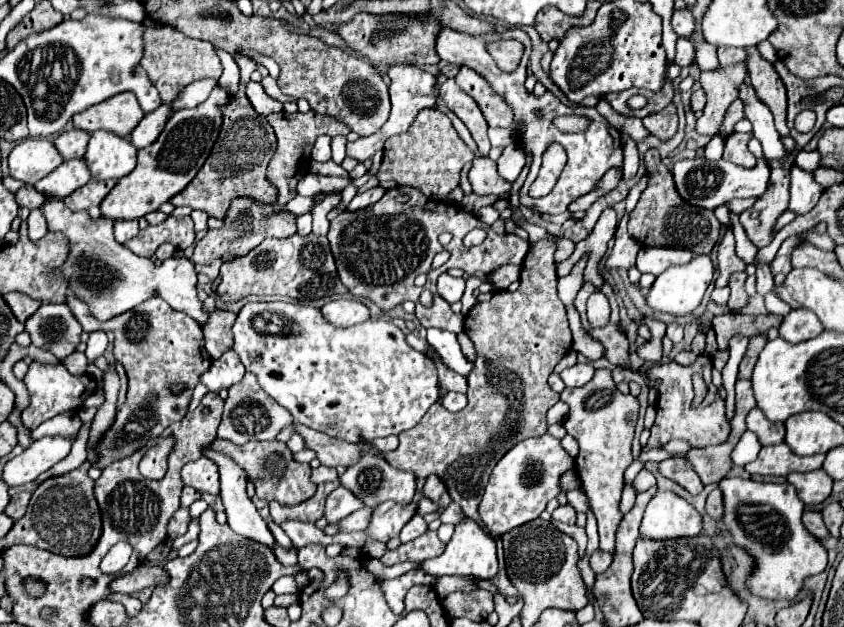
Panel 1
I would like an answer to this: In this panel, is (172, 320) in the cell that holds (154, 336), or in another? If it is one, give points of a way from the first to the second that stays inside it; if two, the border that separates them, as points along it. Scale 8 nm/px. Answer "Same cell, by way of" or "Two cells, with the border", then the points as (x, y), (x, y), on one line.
Same cell, by way of (163, 330)

